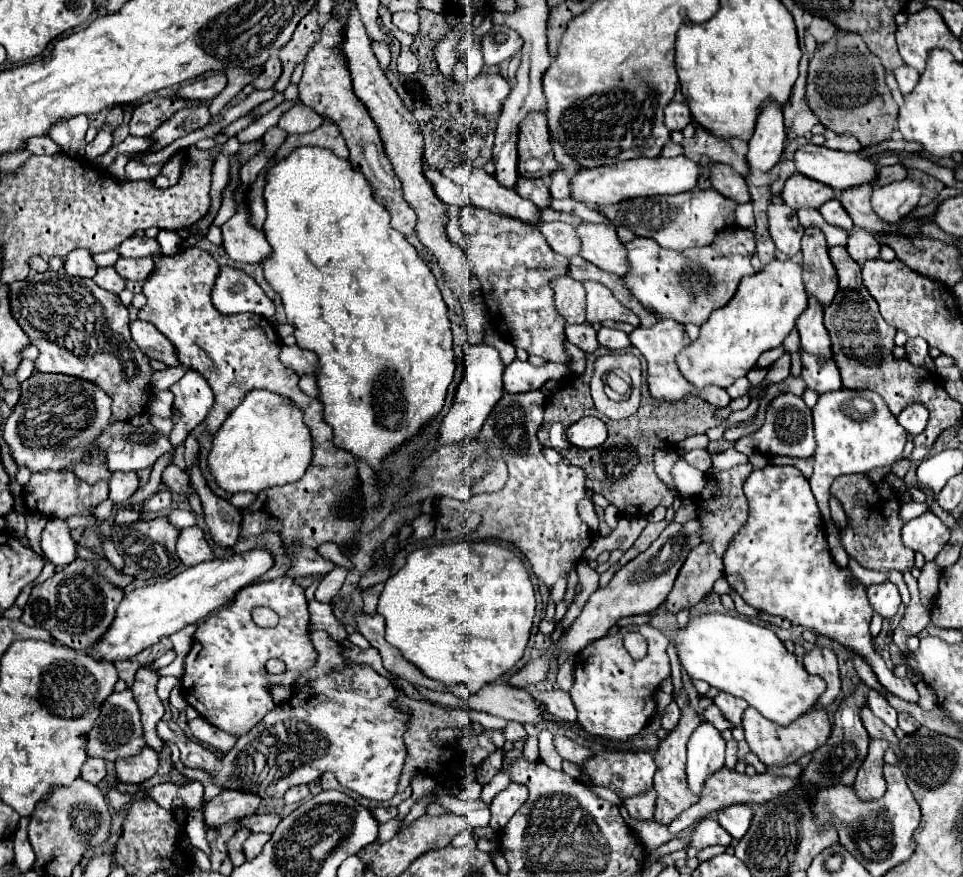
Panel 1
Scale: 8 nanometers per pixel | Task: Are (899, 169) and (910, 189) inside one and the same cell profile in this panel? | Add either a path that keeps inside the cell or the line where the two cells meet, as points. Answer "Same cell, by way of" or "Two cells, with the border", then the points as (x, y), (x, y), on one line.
Two cells, with the border (874, 184), (878, 186), (885, 186), (900, 180), (904, 180), (904, 178), (907, 177)

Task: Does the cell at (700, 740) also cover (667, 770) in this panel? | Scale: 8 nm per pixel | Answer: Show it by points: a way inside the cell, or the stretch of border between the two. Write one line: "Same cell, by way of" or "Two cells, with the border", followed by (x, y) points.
Two cells, with the border (699, 795), (695, 795), (687, 785), (686, 768), (687, 743), (690, 739), (690, 736), (692, 735), (692, 732), (701, 724), (702, 720)

